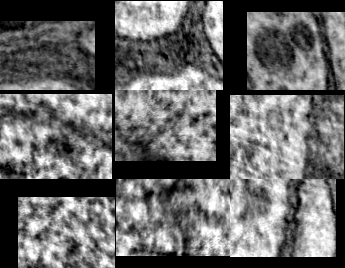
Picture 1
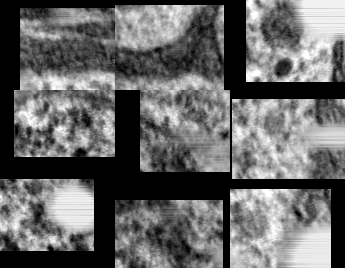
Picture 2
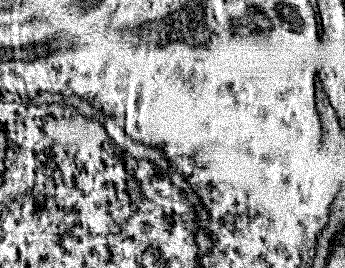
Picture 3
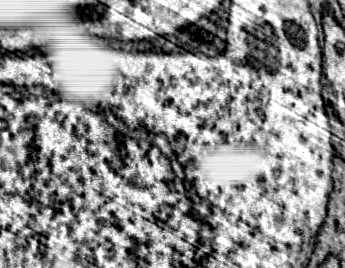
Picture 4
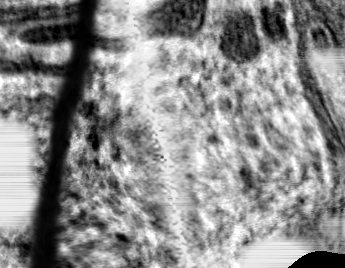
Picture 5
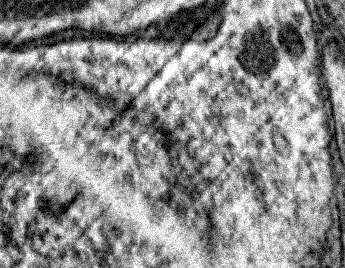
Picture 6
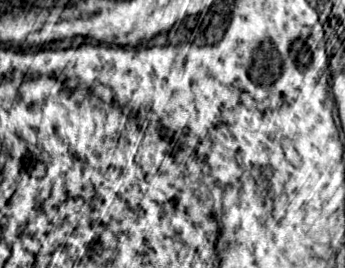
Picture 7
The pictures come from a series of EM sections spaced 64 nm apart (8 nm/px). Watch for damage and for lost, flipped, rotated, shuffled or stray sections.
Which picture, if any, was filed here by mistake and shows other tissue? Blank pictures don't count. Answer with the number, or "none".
none

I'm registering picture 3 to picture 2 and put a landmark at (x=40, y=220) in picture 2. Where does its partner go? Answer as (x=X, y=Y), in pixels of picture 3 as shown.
(x=64, y=245)

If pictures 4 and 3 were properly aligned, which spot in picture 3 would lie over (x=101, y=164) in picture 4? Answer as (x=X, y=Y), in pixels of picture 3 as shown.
(x=105, y=174)

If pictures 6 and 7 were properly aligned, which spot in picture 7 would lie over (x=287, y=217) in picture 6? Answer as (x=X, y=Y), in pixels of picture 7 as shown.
(x=293, y=223)

